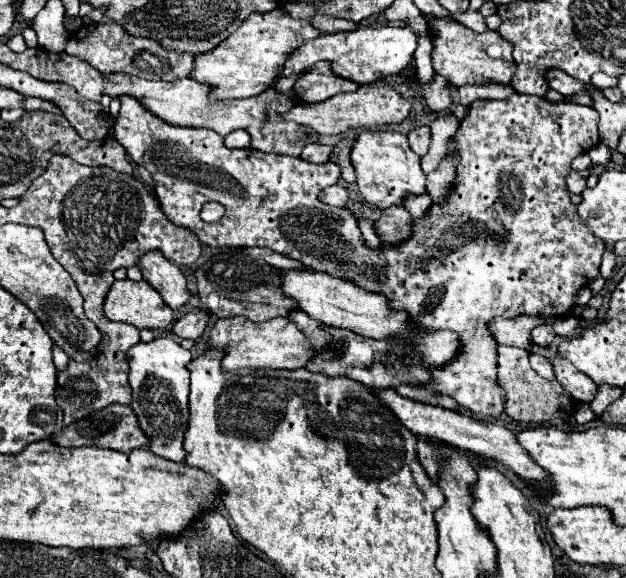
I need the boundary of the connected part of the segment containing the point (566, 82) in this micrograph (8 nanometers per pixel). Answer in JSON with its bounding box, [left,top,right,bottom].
[544,68,582,96]

